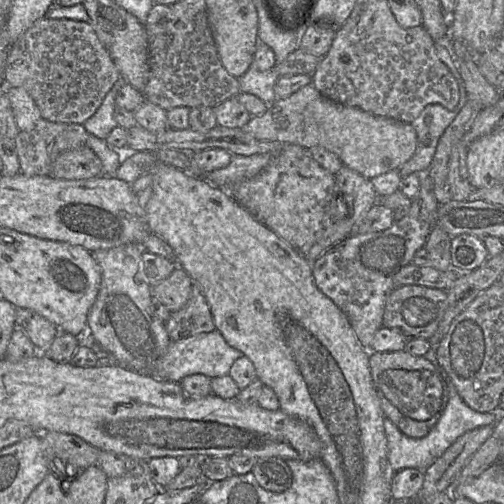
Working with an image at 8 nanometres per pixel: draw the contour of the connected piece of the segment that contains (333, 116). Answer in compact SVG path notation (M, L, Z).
M313 83L288 97L276 98L263 114L253 116L241 129L262 141L297 144L306 149L321 146L369 180L399 170L414 155L418 142L410 123L335 102L322 95Z

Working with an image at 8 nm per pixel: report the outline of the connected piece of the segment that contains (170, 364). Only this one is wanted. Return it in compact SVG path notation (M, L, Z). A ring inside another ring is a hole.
M216 329L210 333L171 341L166 354L158 361L157 368L150 375L173 382L180 382L184 377L193 374L204 374L211 379L227 375L232 364L241 356L242 352L230 346Z

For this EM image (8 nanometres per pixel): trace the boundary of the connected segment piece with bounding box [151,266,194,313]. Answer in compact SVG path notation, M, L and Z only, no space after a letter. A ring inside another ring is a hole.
M177 266L170 276L152 286L152 297L157 298L172 313L189 301L193 284L188 273Z

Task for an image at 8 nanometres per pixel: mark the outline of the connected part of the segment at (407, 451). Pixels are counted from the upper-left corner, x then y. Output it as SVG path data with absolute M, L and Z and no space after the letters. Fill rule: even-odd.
M446 376L448 387L448 402L437 423L423 438L410 438L403 434L398 427L387 417L384 419L384 430L388 444L388 460L384 471L385 479L391 483L396 471L404 468L427 469L438 459L461 435L475 428L487 425L495 425L500 413L481 413L471 409L459 396L454 384Z

